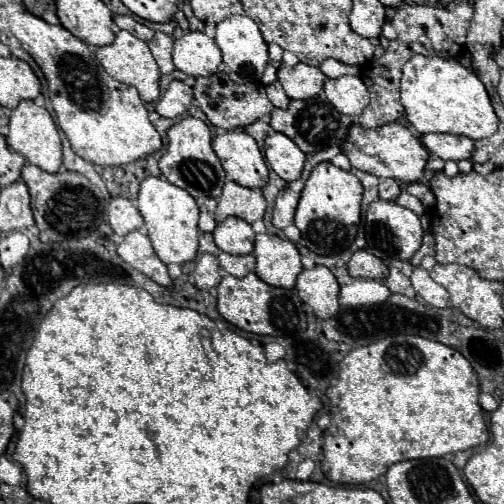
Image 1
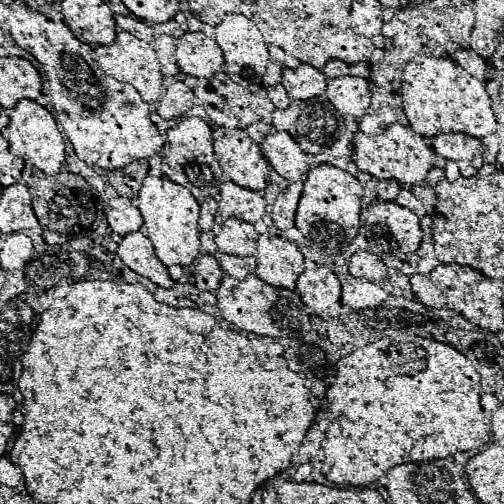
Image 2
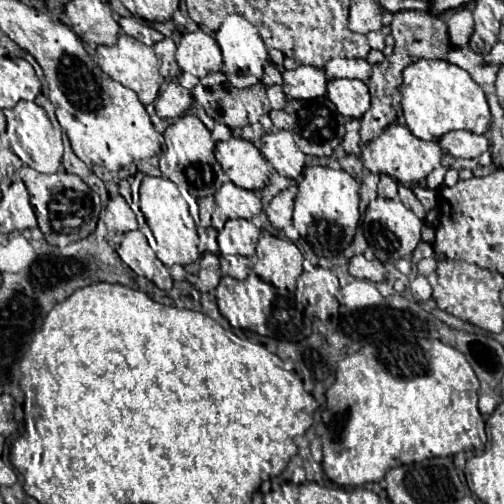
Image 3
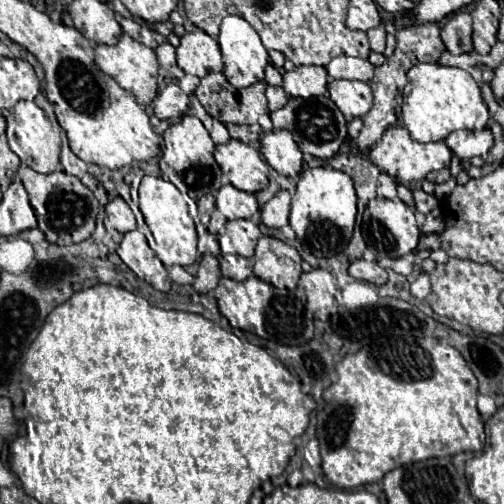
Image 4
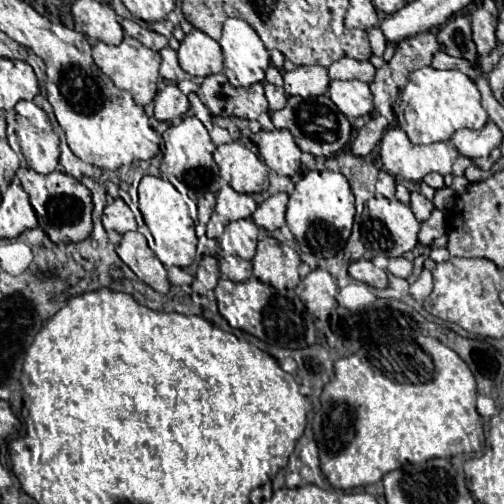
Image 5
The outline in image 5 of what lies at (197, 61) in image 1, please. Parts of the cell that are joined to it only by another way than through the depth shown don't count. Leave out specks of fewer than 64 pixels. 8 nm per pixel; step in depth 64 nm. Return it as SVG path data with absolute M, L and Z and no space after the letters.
M192 30L190 34L186 34L178 48L178 60L184 72L198 78L222 72L224 64L220 44L200 30Z

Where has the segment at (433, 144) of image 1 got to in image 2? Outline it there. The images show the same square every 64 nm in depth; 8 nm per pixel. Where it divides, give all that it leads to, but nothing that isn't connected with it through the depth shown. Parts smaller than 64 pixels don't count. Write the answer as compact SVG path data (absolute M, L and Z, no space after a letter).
M444 132L432 138L436 152L452 162L470 162L470 158L482 154L480 140L464 132Z

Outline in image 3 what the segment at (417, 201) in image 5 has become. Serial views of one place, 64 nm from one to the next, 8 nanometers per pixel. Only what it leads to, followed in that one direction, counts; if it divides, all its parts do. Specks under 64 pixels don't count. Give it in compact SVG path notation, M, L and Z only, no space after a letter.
M416 186L416 188L412 188L412 190L414 190L416 198L420 200L420 204L422 204L426 210L432 210L432 208L436 206L436 192L434 192L434 190L428 190L428 188L424 188L424 186Z

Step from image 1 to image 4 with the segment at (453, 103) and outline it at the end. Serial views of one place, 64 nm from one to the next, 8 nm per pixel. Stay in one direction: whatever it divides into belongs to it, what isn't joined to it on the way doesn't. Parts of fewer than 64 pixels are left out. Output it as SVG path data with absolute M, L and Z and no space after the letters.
M418 64L408 72L408 80L402 92L402 122L412 140L438 142L460 128L484 130L488 126L490 112L484 106L478 84L468 72L440 64Z

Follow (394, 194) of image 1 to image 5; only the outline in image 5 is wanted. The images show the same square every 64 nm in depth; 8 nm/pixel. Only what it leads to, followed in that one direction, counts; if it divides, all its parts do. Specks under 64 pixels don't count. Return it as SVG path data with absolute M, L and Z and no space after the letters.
M380 170L378 182L376 182L376 192L382 194L384 198L394 198L394 176Z

